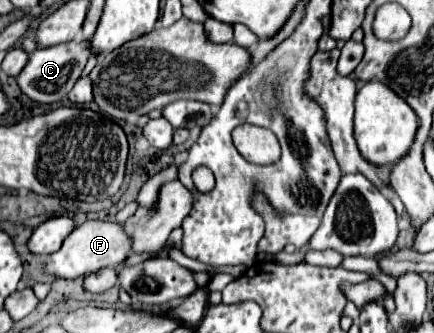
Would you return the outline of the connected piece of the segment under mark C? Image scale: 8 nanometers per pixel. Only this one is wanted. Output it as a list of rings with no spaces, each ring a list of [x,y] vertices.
[[[71,41],[45,49],[35,49],[27,61],[27,67],[23,67],[23,71],[17,75],[17,83],[29,99],[37,103],[57,103],[63,97],[67,97],[67,93],[73,89],[75,81],[81,77],[81,71],[89,55],[91,49],[87,41]]]

